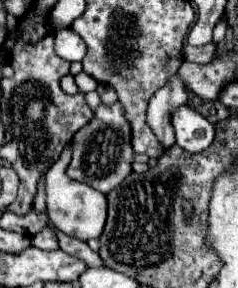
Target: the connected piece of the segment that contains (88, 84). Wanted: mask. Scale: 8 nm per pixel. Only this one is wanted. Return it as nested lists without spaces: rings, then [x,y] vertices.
[[[83,71],[79,75],[75,75],[75,83],[77,83],[81,93],[89,93],[89,91],[97,89],[97,81],[93,77],[89,77],[87,73],[83,73]]]

